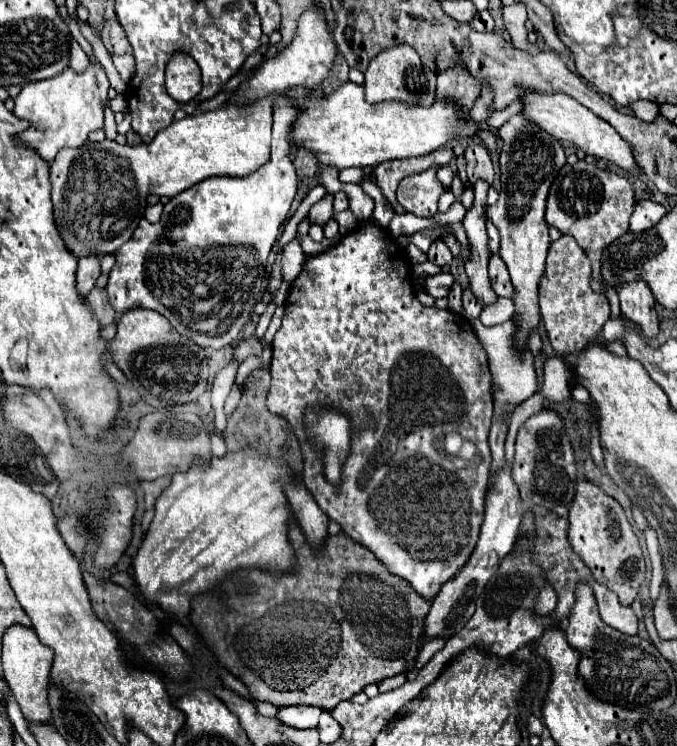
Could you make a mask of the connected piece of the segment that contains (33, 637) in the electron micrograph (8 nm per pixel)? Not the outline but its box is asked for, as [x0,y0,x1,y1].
[2,625,52,723]

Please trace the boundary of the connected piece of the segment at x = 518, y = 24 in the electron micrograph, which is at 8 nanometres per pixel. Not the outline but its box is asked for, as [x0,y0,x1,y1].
[502,3,540,51]

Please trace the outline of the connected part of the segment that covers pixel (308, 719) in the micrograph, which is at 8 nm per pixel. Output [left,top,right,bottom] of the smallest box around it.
[278,705,322,729]

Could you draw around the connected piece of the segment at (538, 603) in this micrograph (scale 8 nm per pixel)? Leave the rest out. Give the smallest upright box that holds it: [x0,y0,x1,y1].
[534,585,558,615]

